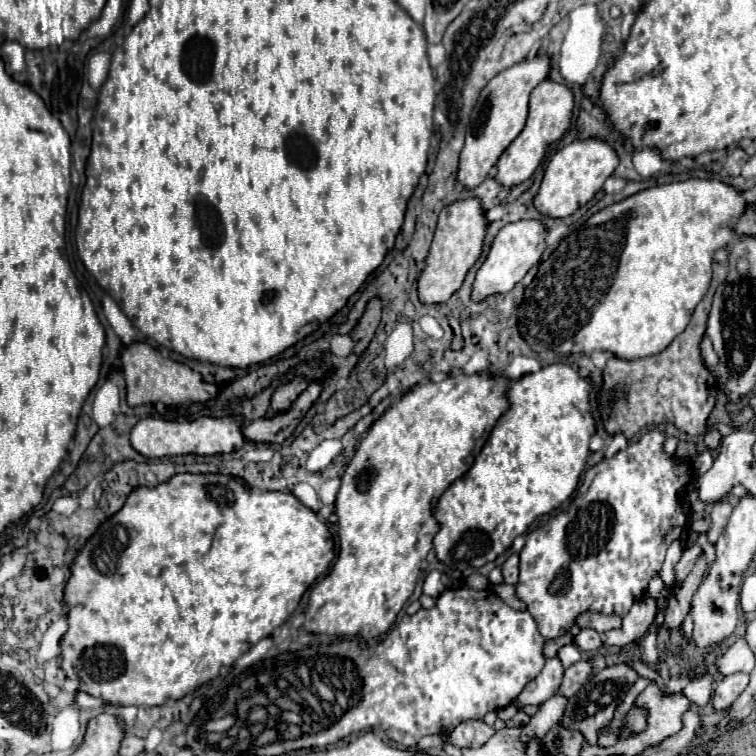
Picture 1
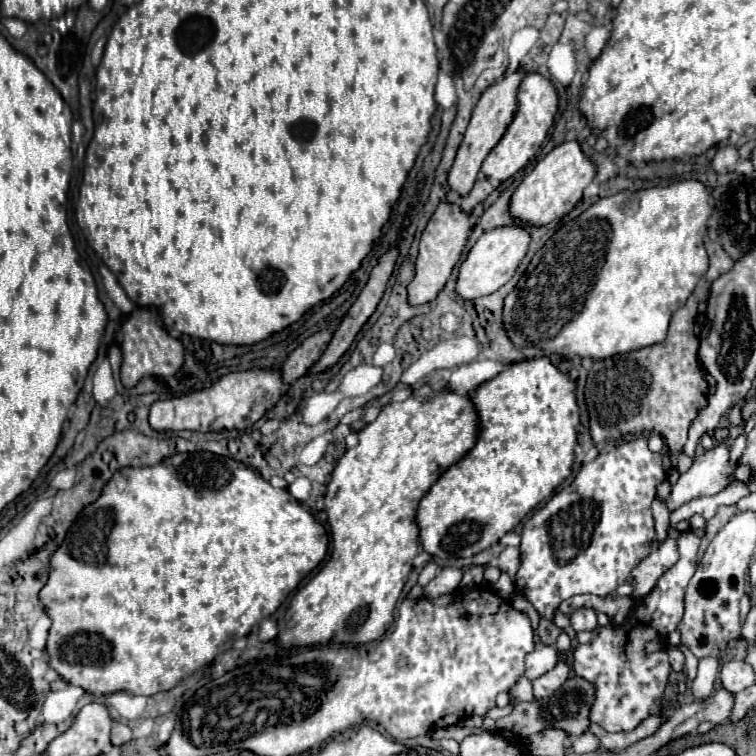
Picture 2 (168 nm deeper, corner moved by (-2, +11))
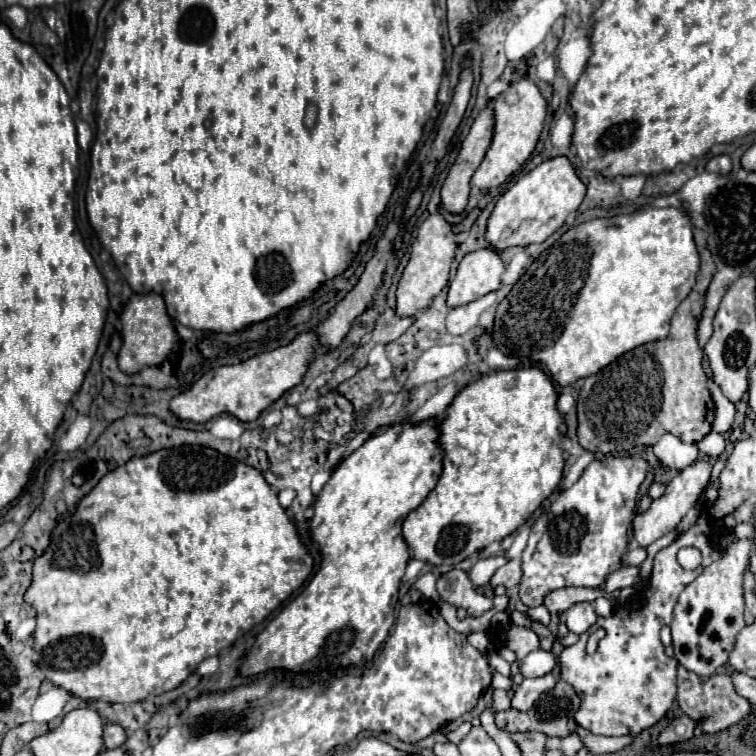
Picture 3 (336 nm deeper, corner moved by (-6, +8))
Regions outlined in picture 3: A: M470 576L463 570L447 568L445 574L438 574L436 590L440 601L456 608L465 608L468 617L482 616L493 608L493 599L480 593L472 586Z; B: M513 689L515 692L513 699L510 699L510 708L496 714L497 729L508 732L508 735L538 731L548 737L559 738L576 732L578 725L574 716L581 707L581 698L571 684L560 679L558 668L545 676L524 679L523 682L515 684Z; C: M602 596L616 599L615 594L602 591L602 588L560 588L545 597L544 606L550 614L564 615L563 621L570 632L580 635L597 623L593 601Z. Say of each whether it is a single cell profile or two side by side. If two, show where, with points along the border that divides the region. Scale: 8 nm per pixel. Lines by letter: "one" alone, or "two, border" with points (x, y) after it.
A: one
B: two, border (559, 678), (556, 684), (529, 709), (520, 711), (512, 706), (510, 707)
C: two, border (592, 603), (588, 601), (575, 603), (564, 615)

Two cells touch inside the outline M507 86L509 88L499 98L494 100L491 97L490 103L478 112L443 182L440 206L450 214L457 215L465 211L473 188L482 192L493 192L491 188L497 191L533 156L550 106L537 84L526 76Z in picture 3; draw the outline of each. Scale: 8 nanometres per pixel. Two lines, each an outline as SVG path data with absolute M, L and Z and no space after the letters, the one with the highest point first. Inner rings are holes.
M528 77L518 79L507 84L509 88L499 96L491 97L488 105L494 110L493 142L485 153L485 158L471 178L471 189L476 188L482 192L493 192L503 185L508 178L518 172L522 166L533 156L535 146L544 128L550 106L541 94L537 84Z
M486 105L476 115L468 135L462 141L459 155L457 155L457 159L451 166L440 190L440 206L445 208L450 214L457 215L465 211L465 206L467 206L472 190L470 187L471 178L473 178L473 173L481 165L482 160L485 158L485 153L489 150L491 142L493 142L493 133L494 110L489 105Z

